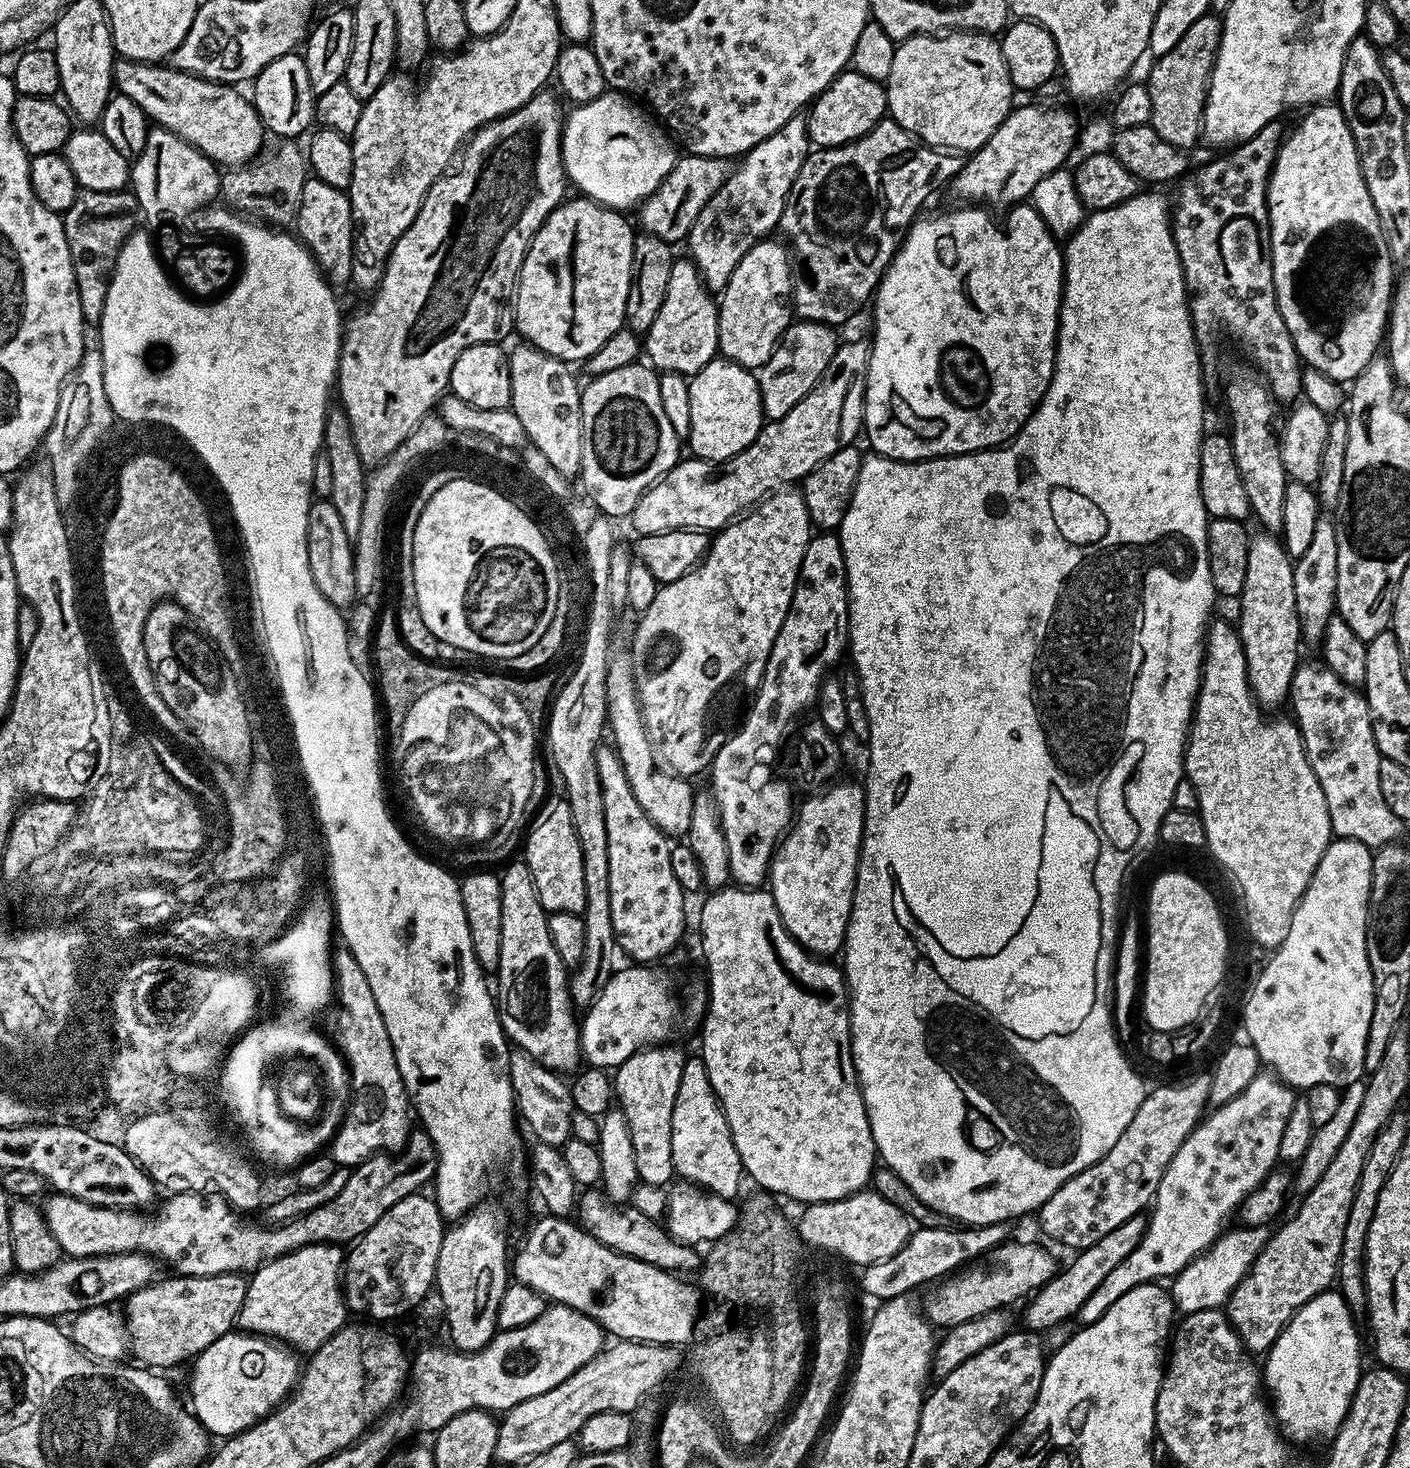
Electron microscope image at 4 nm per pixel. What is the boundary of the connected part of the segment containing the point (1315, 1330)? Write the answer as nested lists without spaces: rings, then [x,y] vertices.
[[[1329,1290],[1318,1294],[1310,1302],[1306,1302],[1306,1306],[1302,1306],[1296,1313],[1292,1315],[1292,1321],[1284,1327],[1282,1334],[1278,1334],[1278,1338],[1274,1342],[1274,1346],[1269,1348],[1262,1360],[1262,1384],[1266,1389],[1267,1399],[1270,1401],[1270,1407],[1274,1413],[1275,1419],[1279,1421],[1278,1427],[1285,1437],[1293,1445],[1299,1444],[1324,1444],[1327,1445],[1338,1434],[1338,1430],[1342,1426],[1342,1422],[1346,1418],[1346,1414],[1350,1410],[1350,1402],[1356,1393],[1356,1387],[1362,1375],[1362,1367],[1360,1368],[1360,1336],[1356,1333],[1356,1324],[1354,1314],[1348,1309],[1348,1304],[1344,1301],[1339,1291]]]

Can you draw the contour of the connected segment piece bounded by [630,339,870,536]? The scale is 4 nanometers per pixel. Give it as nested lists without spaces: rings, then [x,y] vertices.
[[[867,339],[848,340],[845,344],[843,341],[830,358],[830,366],[826,366],[826,370],[820,375],[820,381],[808,391],[806,398],[802,398],[802,402],[794,405],[782,418],[768,420],[754,438],[754,442],[746,446],[746,450],[719,462],[699,458],[681,459],[666,475],[655,480],[644,491],[642,498],[638,498],[630,517],[636,534],[649,536],[679,528],[694,528],[697,532],[715,533],[763,500],[769,492],[803,481],[804,476],[814,470],[814,466],[830,458],[830,454],[853,443],[857,439],[855,436],[859,437],[864,427],[864,391],[868,381],[869,351],[870,344]]]

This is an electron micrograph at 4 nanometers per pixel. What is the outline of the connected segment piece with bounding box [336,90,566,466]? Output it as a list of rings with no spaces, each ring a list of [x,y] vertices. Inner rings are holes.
[[[541,90],[534,98],[510,114],[497,120],[484,124],[477,132],[472,133],[459,157],[458,163],[443,176],[439,176],[430,186],[422,206],[418,210],[418,218],[410,222],[410,230],[398,238],[392,248],[380,284],[374,290],[372,301],[361,312],[356,312],[352,317],[347,317],[344,324],[344,340],[340,343],[340,361],[336,371],[336,384],[338,385],[338,404],[344,409],[346,418],[350,418],[350,430],[354,434],[354,446],[358,446],[358,454],[365,466],[383,464],[389,456],[406,442],[421,427],[424,415],[433,411],[438,399],[449,387],[448,379],[454,370],[454,362],[458,362],[458,354],[475,344],[494,344],[503,341],[503,336],[513,331],[514,328],[514,301],[516,299],[516,279],[520,276],[520,267],[528,253],[530,242],[534,234],[546,222],[555,208],[565,199],[564,184],[564,159],[562,158],[562,134],[564,133],[565,113],[560,112],[560,104],[548,93]]]

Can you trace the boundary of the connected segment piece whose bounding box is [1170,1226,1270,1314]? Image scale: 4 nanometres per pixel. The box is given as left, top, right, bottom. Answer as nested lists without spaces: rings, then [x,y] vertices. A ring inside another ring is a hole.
[[[1264,1226],[1239,1227],[1229,1227],[1224,1235],[1219,1236],[1203,1254],[1194,1258],[1190,1266],[1186,1266],[1186,1270],[1171,1277],[1170,1295],[1177,1313],[1187,1314],[1211,1308],[1223,1309],[1227,1305],[1234,1286],[1242,1282],[1242,1278],[1266,1246],[1270,1235],[1269,1229]]]

